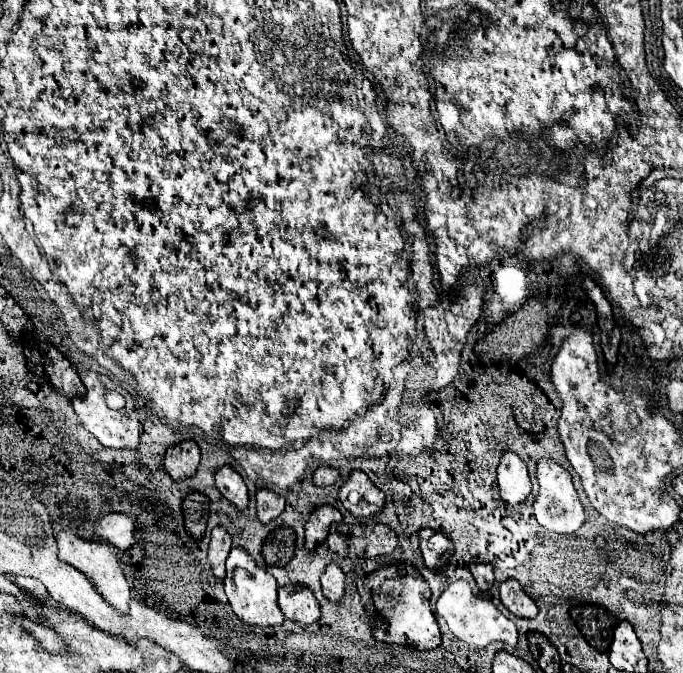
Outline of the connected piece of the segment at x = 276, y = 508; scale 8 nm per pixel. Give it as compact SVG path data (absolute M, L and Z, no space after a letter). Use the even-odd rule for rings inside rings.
M271 489L257 491L257 517L261 523L269 523L271 519L279 517L285 509L285 497Z

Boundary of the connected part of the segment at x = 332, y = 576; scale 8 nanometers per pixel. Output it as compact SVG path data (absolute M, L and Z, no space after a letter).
M329 563L325 567L325 573L321 575L323 595L337 603L343 597L343 583L345 583L345 575L343 575L341 567L337 563Z

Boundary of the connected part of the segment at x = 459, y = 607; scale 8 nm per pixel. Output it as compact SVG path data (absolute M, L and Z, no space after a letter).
M455 581L453 585L449 585L437 599L435 603L435 609L437 609L437 615L443 617L451 629L451 633L469 643L469 645L475 645L475 647L485 647L493 641L503 641L511 647L517 645L517 639L519 639L519 633L517 633L517 627L515 623L505 617L501 611L497 611L496 606L492 601L487 599L479 599L473 595L471 587L467 581Z

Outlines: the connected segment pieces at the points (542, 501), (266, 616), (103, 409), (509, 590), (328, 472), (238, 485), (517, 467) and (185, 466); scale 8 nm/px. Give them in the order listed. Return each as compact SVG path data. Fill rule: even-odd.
M541 459L537 461L537 481L539 481L539 493L535 497L533 511L535 511L539 525L543 525L547 531L553 531L553 533L577 531L583 525L585 515L583 515L579 495L571 481L571 473L563 469L559 463L555 463L553 459Z
M239 547L231 549L231 553L227 557L227 577L223 579L223 583L225 583L225 593L229 599L229 605L243 623L259 625L259 627L283 623L285 617L283 617L283 613L279 613L275 577L271 573L267 573L265 569L261 569L245 549L239 549Z
M106 391L105 397L107 405L105 405L105 399L103 399L103 393L87 393L83 397L73 397L73 409L75 413L79 415L79 419L83 421L85 429L105 447L111 447L115 450L127 450L135 449L139 445L139 413L137 413L137 403L135 399L123 391L123 395L129 397L129 415L127 415L127 409L122 409L125 406L125 398L115 391Z
M507 579L499 585L499 593L501 593L501 603L517 617L525 617L525 619L533 619L539 613L539 607L535 605L535 601L521 589L519 581L515 579Z
M317 467L317 469L313 471L313 483L315 483L317 487L333 485L337 479L339 479L339 473L337 473L335 469L331 469L331 467Z
M223 465L215 471L215 483L225 499L229 499L239 509L247 507L247 503L249 503L247 487L243 483L243 477L231 465Z
M513 451L503 453L501 463L497 467L497 481L499 481L501 499L511 505L525 501L531 491L531 479L527 475L527 465Z
M193 439L181 441L181 443L167 449L165 469L175 481L191 477L199 465L199 455L201 455L199 445Z

